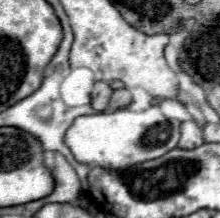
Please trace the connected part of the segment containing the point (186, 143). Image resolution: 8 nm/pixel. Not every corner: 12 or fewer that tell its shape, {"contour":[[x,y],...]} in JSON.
{"contour":[[183,122],[179,148],[203,144],[203,130],[195,122]]}

